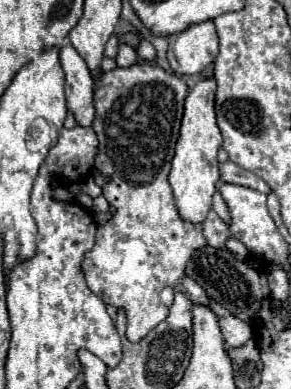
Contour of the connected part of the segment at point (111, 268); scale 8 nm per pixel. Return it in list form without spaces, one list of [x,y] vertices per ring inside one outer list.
[[[147,63],[127,69],[115,67],[103,73],[95,87],[93,129],[99,137],[95,167],[109,177],[103,195],[115,207],[115,215],[97,229],[95,247],[83,259],[83,273],[95,295],[125,309],[133,343],[167,319],[169,309],[159,301],[161,289],[177,285],[189,257],[207,245],[203,223],[181,219],[167,181],[185,97],[187,85],[181,77]]]

